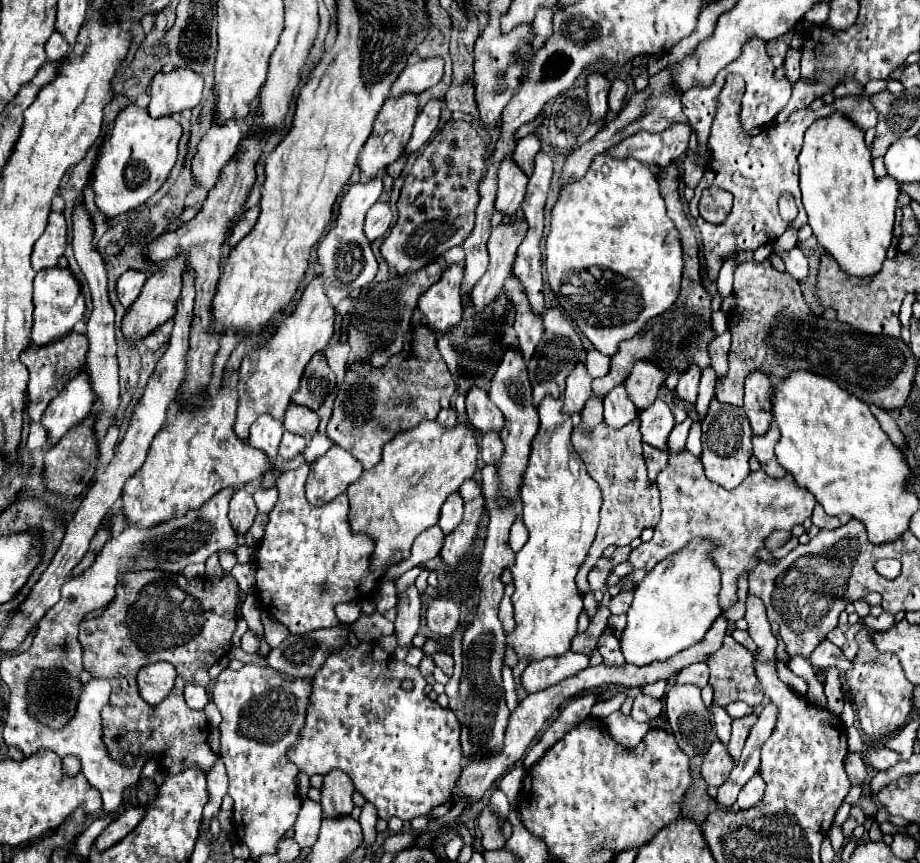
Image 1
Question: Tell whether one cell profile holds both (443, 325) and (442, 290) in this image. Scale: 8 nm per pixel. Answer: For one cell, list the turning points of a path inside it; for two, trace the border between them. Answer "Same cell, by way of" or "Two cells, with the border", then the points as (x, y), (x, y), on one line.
Same cell, by way of (448, 301)

